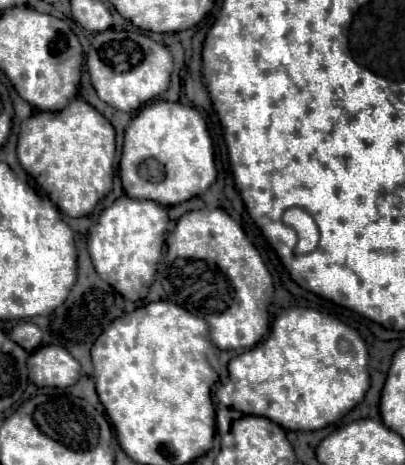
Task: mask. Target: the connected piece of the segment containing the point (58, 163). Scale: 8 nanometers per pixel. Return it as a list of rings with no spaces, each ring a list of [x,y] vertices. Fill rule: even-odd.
[[[74,98],[62,112],[36,112],[22,122],[18,136],[18,160],[22,168],[48,194],[66,216],[88,216],[112,190],[114,128],[88,102]]]

